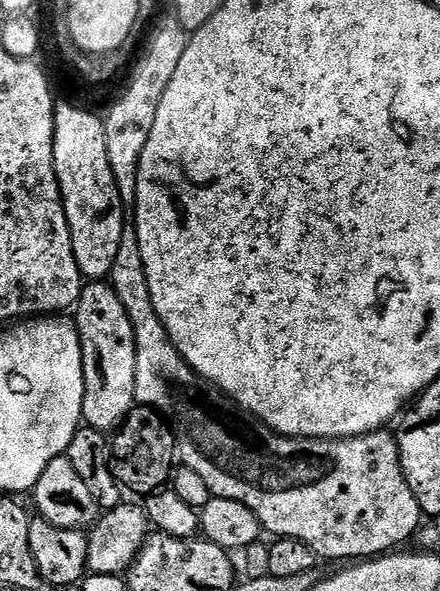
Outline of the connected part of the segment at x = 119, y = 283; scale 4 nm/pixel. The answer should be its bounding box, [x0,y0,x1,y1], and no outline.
[110,227,420,562]

